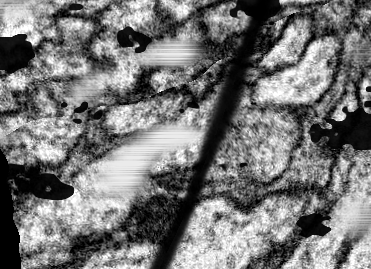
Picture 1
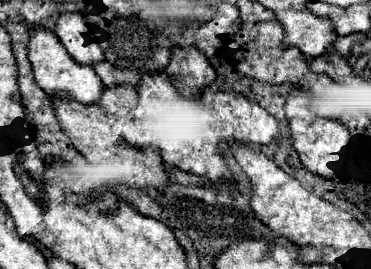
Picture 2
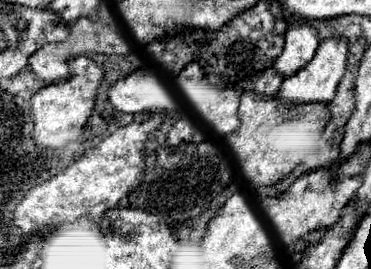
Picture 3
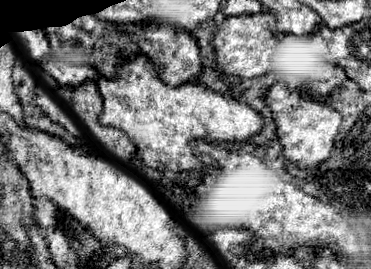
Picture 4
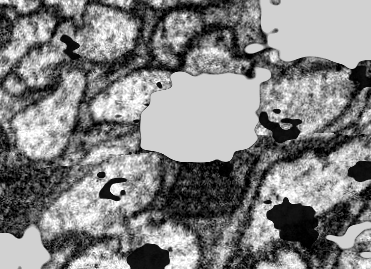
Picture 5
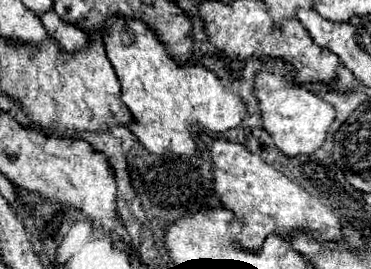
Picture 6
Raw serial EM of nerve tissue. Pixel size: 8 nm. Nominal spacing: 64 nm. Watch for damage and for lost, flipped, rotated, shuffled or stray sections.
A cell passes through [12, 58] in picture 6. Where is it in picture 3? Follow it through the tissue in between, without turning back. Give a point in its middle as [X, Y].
[266, 148]

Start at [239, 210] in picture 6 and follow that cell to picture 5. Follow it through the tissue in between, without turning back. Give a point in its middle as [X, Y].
[98, 206]

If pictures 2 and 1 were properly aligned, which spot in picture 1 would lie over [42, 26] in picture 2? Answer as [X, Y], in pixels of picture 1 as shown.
[335, 18]

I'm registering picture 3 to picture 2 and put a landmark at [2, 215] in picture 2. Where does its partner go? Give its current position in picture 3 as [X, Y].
[356, 241]

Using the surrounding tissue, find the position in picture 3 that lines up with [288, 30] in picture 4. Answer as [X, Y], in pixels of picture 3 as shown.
[91, 9]

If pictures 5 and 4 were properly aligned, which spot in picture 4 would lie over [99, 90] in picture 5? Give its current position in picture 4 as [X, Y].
[242, 103]

